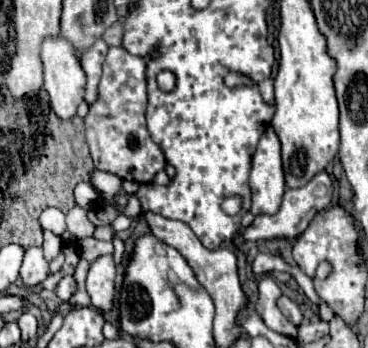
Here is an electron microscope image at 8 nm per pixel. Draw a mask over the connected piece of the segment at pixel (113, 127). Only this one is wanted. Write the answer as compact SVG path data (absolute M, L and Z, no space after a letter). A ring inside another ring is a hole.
M111 47L103 63L103 77L97 91L99 97L89 105L85 117L85 139L95 167L121 179L149 183L155 173L165 167L165 159L163 151L151 141L145 127L145 59L129 55L123 47Z

